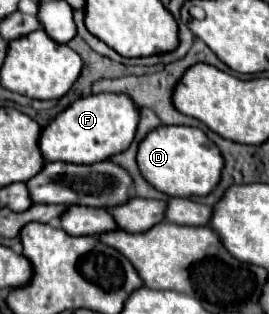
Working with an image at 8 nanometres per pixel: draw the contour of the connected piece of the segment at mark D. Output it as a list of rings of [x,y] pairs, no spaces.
[[[158,126],[138,144],[136,162],[142,178],[166,196],[206,196],[220,180],[224,160],[220,150],[206,138],[200,128],[190,126]]]

